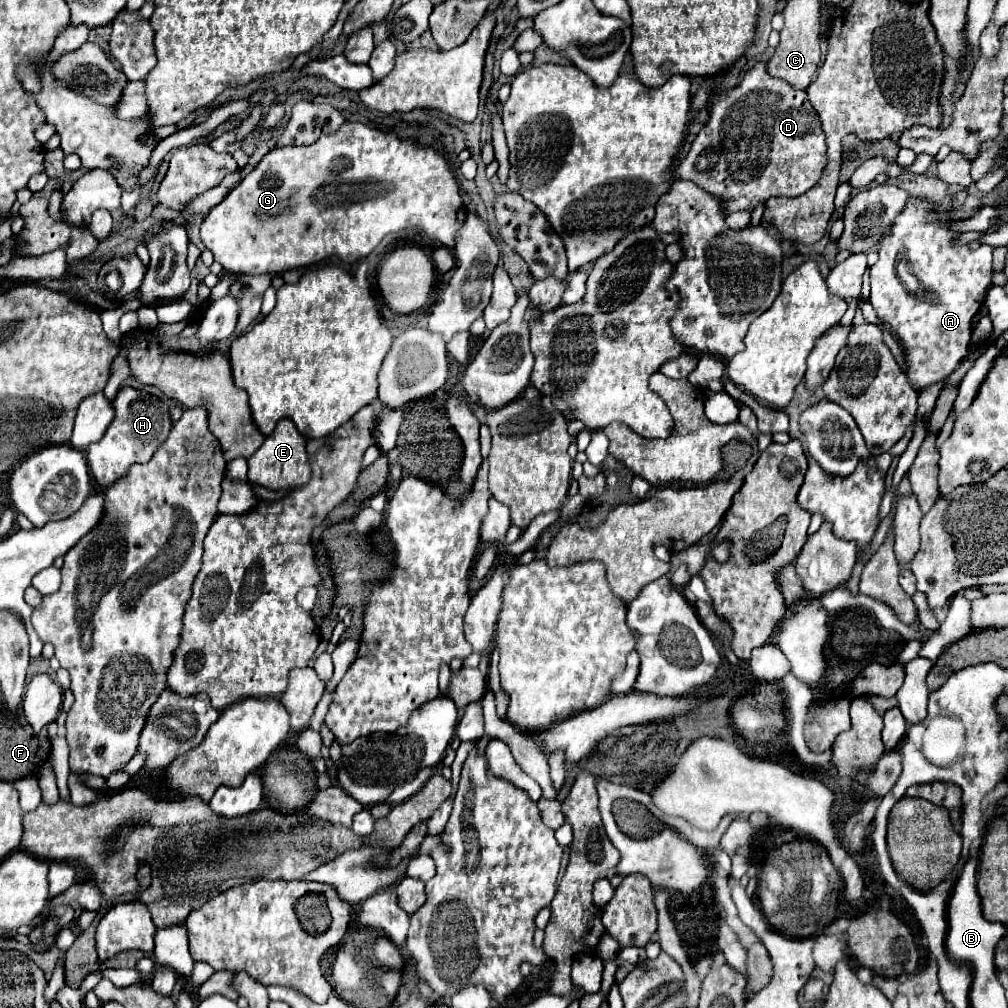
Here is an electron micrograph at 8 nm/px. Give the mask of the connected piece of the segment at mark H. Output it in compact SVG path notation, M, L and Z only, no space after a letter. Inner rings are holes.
M123 387L113 399L113 409L115 417L107 427L103 439L89 445L87 449L87 465L95 481L103 487L109 487L113 481L123 477L129 471L129 465L149 461L153 453L159 449L159 445L165 443L171 431L169 407L149 393L137 391L133 387Z

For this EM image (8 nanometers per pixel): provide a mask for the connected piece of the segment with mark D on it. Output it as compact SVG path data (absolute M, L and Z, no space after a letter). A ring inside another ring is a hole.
M757 63L745 73L739 85L729 89L721 85L713 91L709 101L709 121L691 143L687 157L681 161L677 179L693 181L705 191L721 195L727 215L753 211L757 203L767 201L769 197L797 197L811 189L825 169L825 133L819 123L817 111L809 105L805 91L797 91L791 85L769 77L765 63Z

